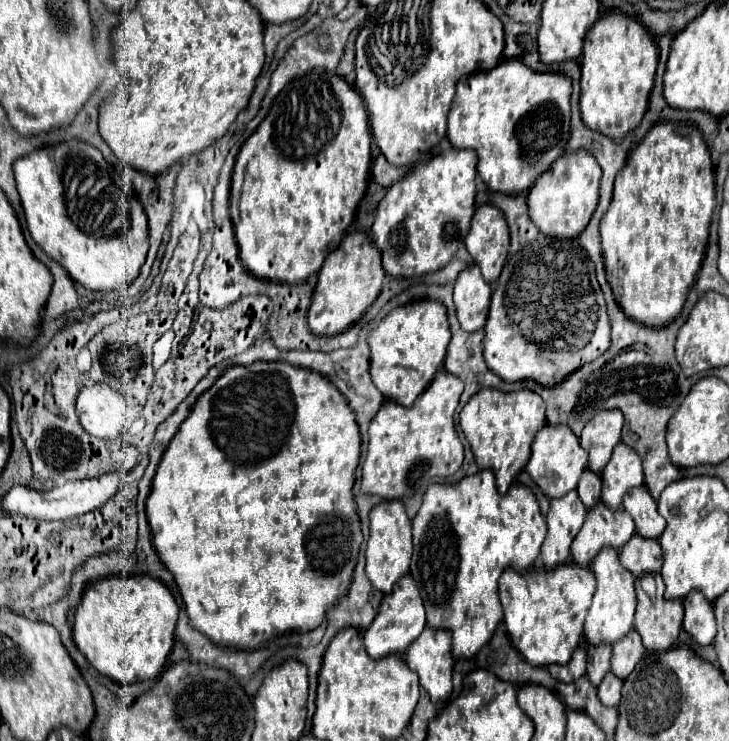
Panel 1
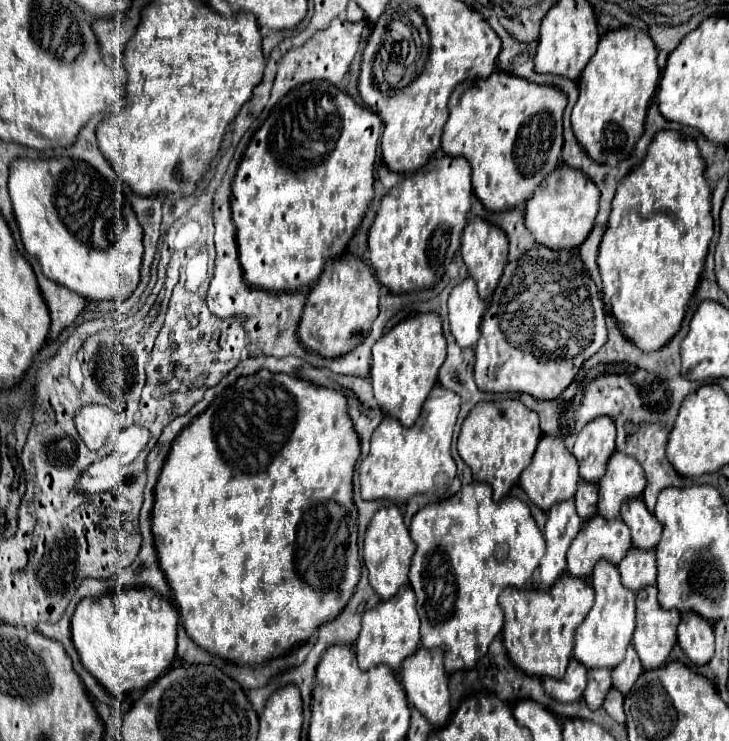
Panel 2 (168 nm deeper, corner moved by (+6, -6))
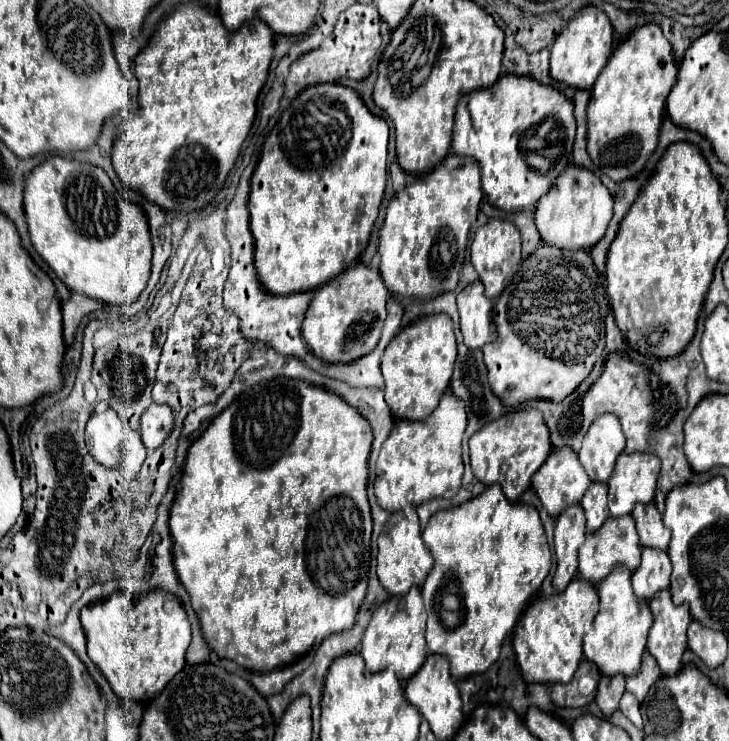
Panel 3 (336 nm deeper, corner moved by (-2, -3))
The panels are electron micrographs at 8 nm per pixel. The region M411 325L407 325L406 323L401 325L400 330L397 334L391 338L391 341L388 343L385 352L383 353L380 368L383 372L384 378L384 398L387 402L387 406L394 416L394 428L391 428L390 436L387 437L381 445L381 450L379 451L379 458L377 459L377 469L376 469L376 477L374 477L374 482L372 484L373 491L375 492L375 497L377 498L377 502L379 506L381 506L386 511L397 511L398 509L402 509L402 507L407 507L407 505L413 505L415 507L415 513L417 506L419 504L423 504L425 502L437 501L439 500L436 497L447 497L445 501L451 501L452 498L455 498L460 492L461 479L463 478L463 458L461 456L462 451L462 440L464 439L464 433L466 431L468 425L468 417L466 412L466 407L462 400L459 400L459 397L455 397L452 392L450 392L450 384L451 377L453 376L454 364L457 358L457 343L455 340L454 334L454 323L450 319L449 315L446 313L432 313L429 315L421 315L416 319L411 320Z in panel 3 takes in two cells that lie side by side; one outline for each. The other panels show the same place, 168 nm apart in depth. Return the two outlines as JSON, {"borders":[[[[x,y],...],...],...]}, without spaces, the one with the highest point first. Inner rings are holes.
{"borders":[[[[446,313],[421,315],[411,320],[411,325],[401,325],[397,334],[391,338],[383,353],[380,368],[384,378],[384,398],[395,419],[421,421],[439,406],[441,397],[450,388],[454,364],[457,358],[457,343],[454,334],[454,323]]],[[[449,389],[441,397],[439,406],[429,414],[427,419],[421,421],[395,419],[394,428],[391,428],[390,436],[382,443],[376,462],[377,474],[372,486],[379,506],[386,511],[393,512],[407,505],[413,505],[416,513],[419,504],[439,500],[436,497],[447,497],[445,501],[455,498],[462,487],[461,479],[464,475],[461,441],[464,439],[467,425],[468,417],[464,402],[459,400],[459,397],[455,397]]]]}

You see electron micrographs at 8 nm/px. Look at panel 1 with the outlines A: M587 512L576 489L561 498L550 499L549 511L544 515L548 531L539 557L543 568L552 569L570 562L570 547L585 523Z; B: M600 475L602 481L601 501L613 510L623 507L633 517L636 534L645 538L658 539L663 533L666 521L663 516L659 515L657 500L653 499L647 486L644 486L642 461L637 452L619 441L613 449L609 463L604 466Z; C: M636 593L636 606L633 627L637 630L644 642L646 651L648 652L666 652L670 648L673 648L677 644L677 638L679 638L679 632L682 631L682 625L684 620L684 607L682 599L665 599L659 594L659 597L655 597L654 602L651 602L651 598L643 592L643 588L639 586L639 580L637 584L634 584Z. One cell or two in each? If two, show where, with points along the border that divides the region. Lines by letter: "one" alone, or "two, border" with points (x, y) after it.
A: one
B: two, border (643, 484), (635, 485), (623, 495), (621, 499), (622, 506)
C: one

